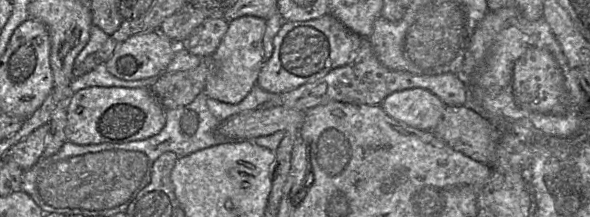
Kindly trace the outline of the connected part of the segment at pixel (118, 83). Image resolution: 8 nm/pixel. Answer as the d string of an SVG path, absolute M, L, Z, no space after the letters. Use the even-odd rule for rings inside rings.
M105 64L98 65L91 72L73 78L70 89L72 94L89 87L150 88L159 76L142 80L127 81L113 76Z

